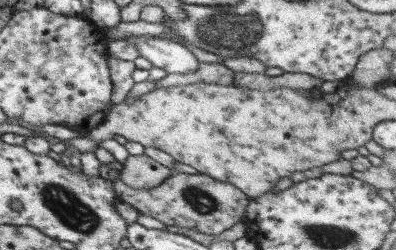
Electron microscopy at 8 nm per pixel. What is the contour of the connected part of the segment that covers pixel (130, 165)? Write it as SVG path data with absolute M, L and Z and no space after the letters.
M128 155L118 174L118 180L126 186L146 190L158 186L172 174L170 168L162 166L149 156Z

